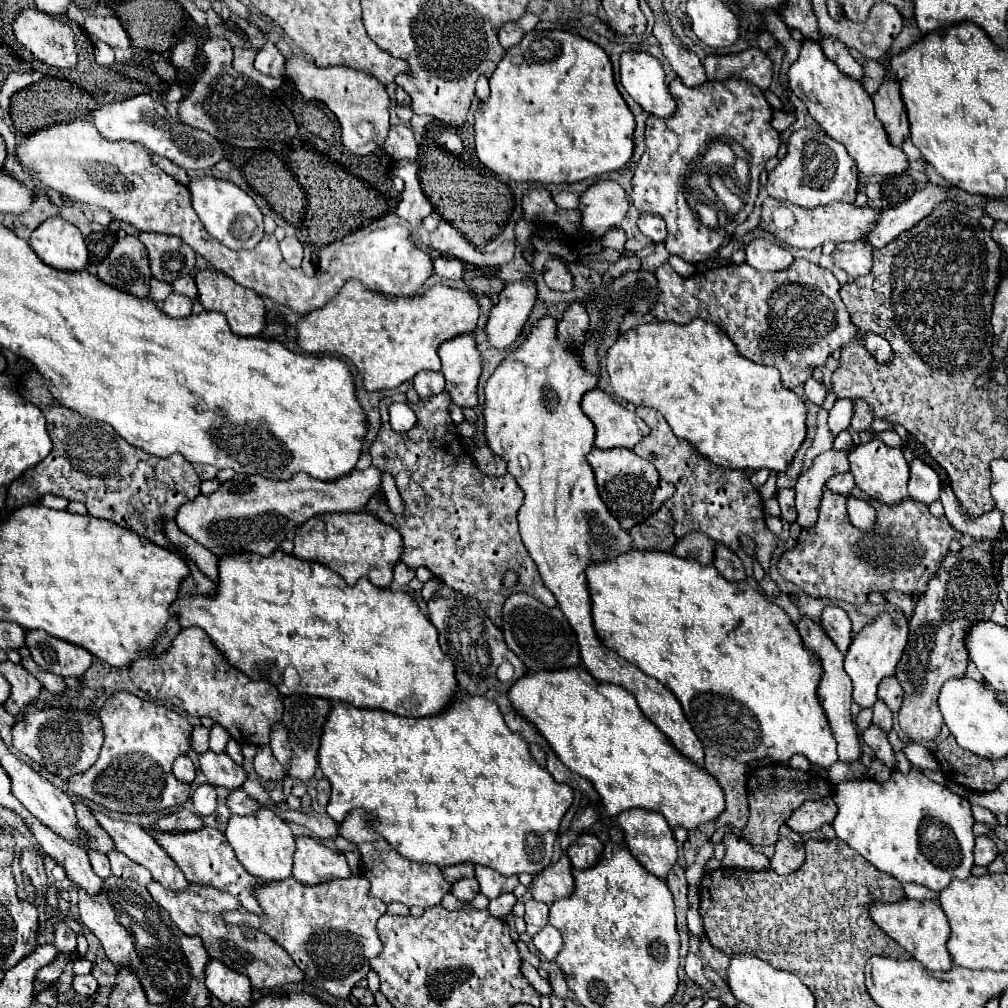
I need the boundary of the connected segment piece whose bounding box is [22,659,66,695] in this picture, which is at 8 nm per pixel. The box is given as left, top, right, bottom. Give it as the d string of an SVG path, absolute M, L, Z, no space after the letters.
M22 659L22 667L24 667L28 673L32 673L52 695L58 695L58 693L62 693L62 691L66 689L62 677L58 677L58 675L54 675L54 673L50 673L50 671L40 669L32 659L30 659L30 661L24 661L24 659Z

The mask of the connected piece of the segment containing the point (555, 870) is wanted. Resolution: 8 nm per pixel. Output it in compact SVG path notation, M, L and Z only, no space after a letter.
M560 857L560 861L552 867L546 867L534 881L532 881L532 895L536 901L554 903L562 897L568 897L574 891L574 877L572 865L568 857Z

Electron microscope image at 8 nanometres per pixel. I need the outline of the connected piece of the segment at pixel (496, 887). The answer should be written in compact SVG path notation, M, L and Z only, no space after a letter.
M480 865L476 867L476 879L480 883L480 893L488 899L510 893L518 885L518 877L502 877L502 873L498 873L496 869L486 869Z

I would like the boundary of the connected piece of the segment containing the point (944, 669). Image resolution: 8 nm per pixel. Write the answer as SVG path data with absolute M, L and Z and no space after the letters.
M978 541L970 547L962 547L958 553L948 553L938 569L938 573L928 581L928 589L922 595L922 599L916 603L914 615L910 617L910 637L908 645L904 649L904 655L898 663L896 677L902 683L904 689L904 701L898 711L900 727L906 739L910 741L934 741L940 733L942 727L942 713L938 713L938 693L942 685L948 679L958 679L964 677L966 667L968 667L968 649L966 649L966 633L970 631L972 625L978 621L990 619L996 599L999 595L999 581L992 572L992 543L990 541Z

